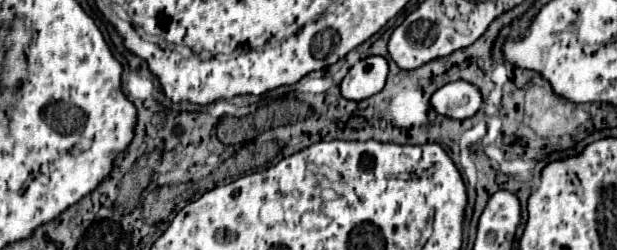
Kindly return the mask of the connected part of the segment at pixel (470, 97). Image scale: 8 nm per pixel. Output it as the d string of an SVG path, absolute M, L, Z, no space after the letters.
M464 80L442 86L430 98L430 106L434 108L436 114L454 120L466 120L474 116L480 110L480 104L482 104L480 90Z

